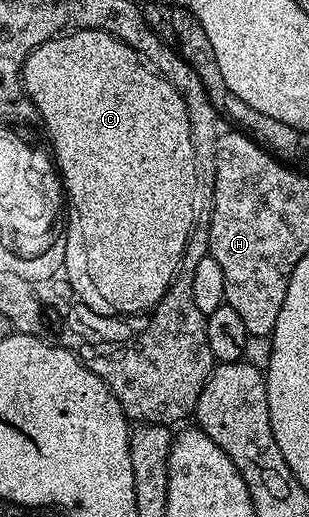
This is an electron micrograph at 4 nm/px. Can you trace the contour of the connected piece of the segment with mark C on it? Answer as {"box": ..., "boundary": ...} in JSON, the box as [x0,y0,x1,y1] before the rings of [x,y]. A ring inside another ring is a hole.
{"box":[22,29,198,316],"boundary":[[[84,29],[79,31],[67,31],[63,34],[54,36],[53,39],[44,41],[44,45],[40,45],[26,58],[26,64],[22,66],[22,87],[26,90],[26,95],[38,106],[38,118],[41,126],[46,126],[46,131],[50,134],[50,143],[54,146],[52,150],[53,158],[56,160],[56,170],[61,178],[61,184],[66,194],[66,202],[68,204],[68,218],[66,220],[66,235],[68,237],[66,262],[64,266],[64,274],[66,273],[65,282],[75,296],[78,297],[80,303],[84,306],[90,307],[96,313],[107,316],[130,316],[140,315],[142,312],[148,312],[162,300],[164,293],[174,283],[174,277],[178,274],[178,269],[182,265],[182,255],[186,252],[186,242],[190,239],[190,231],[194,228],[194,220],[196,212],[194,212],[194,199],[196,203],[196,196],[198,190],[196,189],[196,153],[194,152],[194,142],[192,141],[192,129],[188,121],[188,109],[182,100],[182,94],[169,83],[164,76],[158,74],[153,67],[147,65],[142,56],[138,52],[132,50],[127,43],[120,41],[115,35],[110,35],[106,31],[97,31],[96,29]]]}

